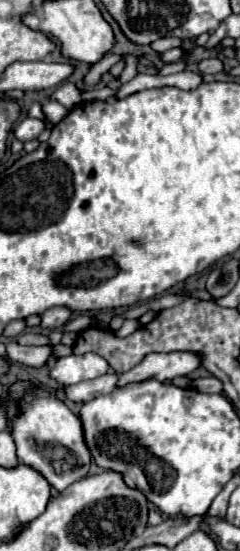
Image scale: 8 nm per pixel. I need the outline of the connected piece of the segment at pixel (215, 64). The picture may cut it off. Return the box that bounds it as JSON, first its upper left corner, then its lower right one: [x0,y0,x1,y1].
[199,57,223,73]

